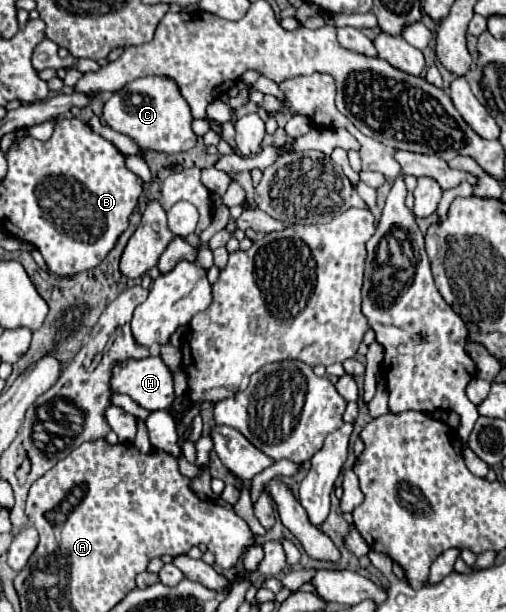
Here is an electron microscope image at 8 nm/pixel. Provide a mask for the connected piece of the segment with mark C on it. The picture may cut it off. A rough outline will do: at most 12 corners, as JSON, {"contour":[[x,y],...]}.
{"contour":[[146,76],[106,102],[104,120],[146,152],[194,148],[190,106]]}

